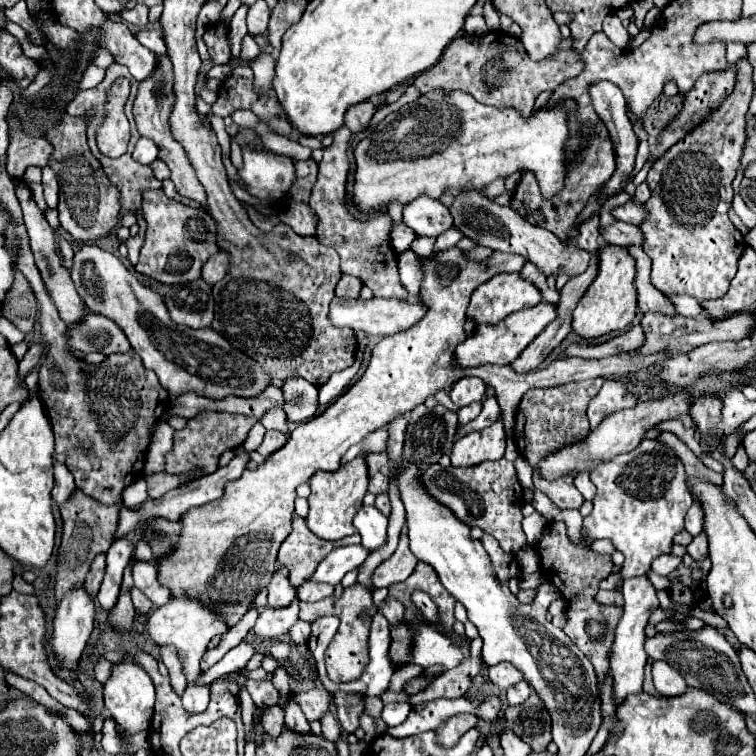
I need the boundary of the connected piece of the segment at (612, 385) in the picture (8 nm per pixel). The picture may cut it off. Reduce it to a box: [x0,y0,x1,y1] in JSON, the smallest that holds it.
[587,378,637,428]

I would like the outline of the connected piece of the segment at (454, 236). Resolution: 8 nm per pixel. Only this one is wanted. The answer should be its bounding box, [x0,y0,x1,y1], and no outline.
[433,228,463,252]

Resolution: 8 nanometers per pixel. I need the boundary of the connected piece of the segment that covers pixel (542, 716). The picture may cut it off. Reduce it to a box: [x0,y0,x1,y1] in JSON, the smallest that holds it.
[503,694,551,752]

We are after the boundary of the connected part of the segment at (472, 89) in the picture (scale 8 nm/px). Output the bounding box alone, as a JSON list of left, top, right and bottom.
[413,32,583,116]

